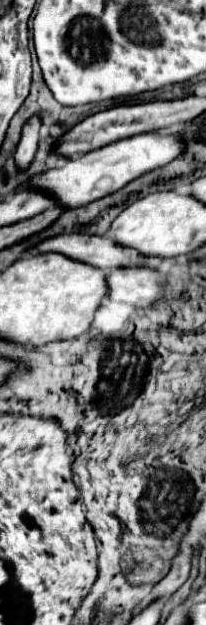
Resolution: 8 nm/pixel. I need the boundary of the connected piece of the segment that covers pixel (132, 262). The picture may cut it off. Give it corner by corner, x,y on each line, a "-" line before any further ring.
57,235
51,239
41,241
37,251
55,251
63,253
71,259
79,259
83,263
95,265
105,273
123,269
123,267
159,267
165,259
163,257
147,257
139,255
139,251
131,251
127,247
119,247
111,237
97,237
97,235

